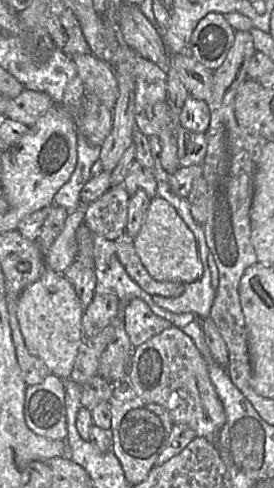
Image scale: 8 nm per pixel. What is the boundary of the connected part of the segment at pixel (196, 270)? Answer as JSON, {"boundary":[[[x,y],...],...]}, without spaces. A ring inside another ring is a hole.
{"boundary":[[[160,197],[150,200],[145,221],[134,238],[134,246],[141,262],[157,281],[190,284],[203,275],[203,265],[193,232],[175,208]]]}

